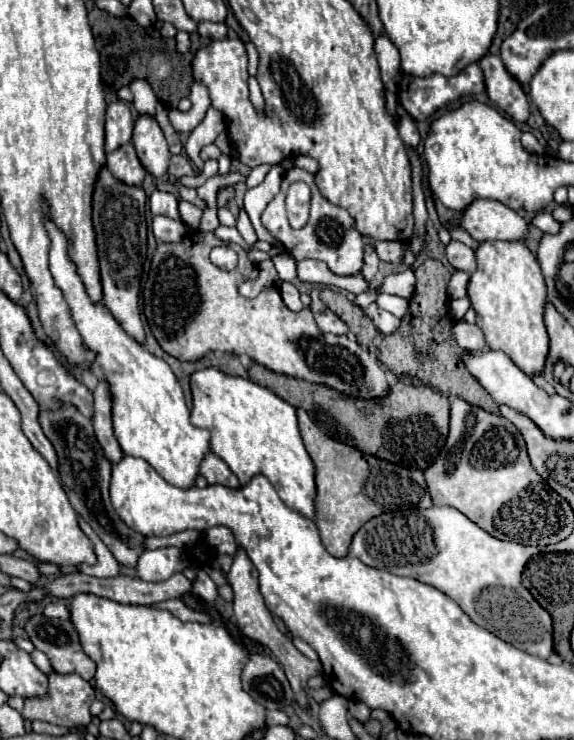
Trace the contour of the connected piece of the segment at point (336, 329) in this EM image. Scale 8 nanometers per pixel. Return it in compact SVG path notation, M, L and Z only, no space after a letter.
M331 310L325 312L317 312L315 314L315 322L321 328L321 332L331 332L331 334L347 334L347 326L343 324L343 320L333 314Z

